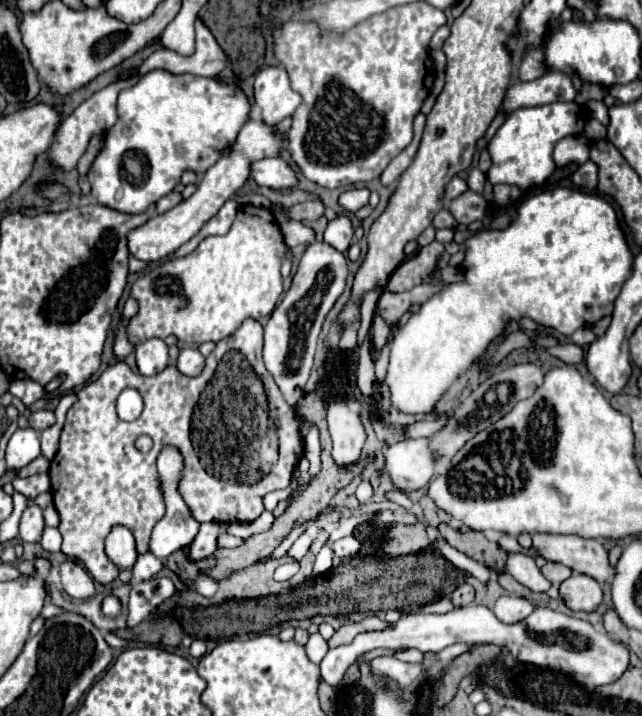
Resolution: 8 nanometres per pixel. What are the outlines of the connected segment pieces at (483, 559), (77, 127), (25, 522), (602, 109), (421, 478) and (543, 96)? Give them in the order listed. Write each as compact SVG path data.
M440 524L438 530L440 530L442 538L450 546L454 546L458 552L464 552L466 556L484 564L494 574L504 572L504 564L506 564L508 554L496 542L490 542L482 532L466 532L464 534L464 532L450 528L448 524Z
M138 76L128 78L128 80L122 80L122 82L114 82L114 84L106 86L106 88L102 88L100 92L96 92L96 94L92 94L88 100L84 100L84 102L62 122L62 126L60 126L58 132L56 132L54 142L52 142L52 146L50 146L50 158L52 158L52 162L54 162L56 166L60 166L60 168L64 168L64 170L72 170L72 168L78 164L80 156L86 152L90 138L92 138L94 134L102 134L102 132L106 132L110 126L114 126L114 122L116 122L116 118L118 118L118 114L116 114L116 98L118 98L118 92L120 92L122 88L134 84L136 78L138 78Z
M28 506L20 518L20 532L18 538L22 542L38 542L44 530L42 510L38 506Z
M590 100L592 104L590 104L590 114L596 118L596 120L600 120L604 126L608 126L608 108L602 104L602 102L596 102L596 100Z
M406 440L396 444L384 444L384 472L400 492L414 492L424 488L434 476L434 458L428 448L428 440Z
M552 70L542 78L508 88L502 106L506 114L510 114L512 110L522 106L542 106L552 104L556 100L574 100L574 94L576 90L572 78L564 72Z

